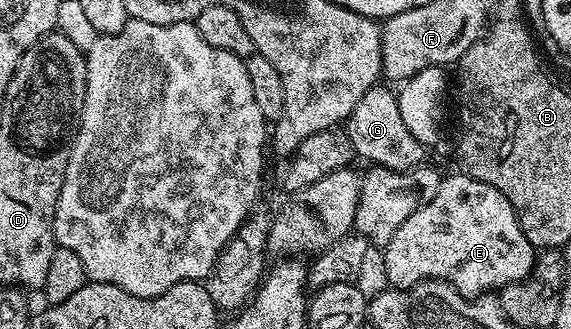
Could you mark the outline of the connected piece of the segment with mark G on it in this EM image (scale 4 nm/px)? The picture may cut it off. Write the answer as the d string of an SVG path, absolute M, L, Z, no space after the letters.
M377 86L366 90L362 98L358 98L358 106L349 114L346 121L346 131L352 143L353 153L360 156L372 166L389 168L405 172L411 168L421 167L426 148L418 138L411 134L406 123L402 122L397 93L388 88Z

